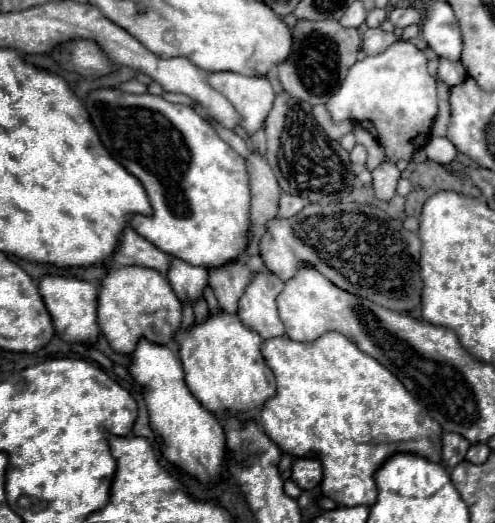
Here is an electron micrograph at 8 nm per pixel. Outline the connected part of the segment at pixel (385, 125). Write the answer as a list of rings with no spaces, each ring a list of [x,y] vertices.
[[[397,40],[377,56],[355,62],[339,92],[327,102],[331,120],[335,124],[351,120],[371,132],[383,146],[387,162],[409,162],[413,152],[423,148],[429,140],[437,116],[437,88],[435,78],[427,72],[427,64],[429,58],[425,52],[405,40]]]

